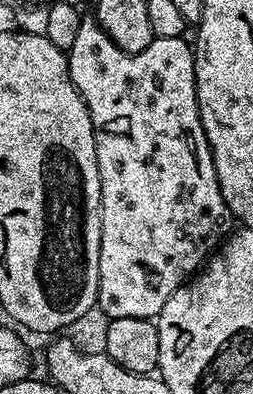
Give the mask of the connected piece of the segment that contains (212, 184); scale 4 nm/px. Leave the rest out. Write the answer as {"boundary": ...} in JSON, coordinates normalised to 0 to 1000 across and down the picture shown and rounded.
{"boundary":[[[324,43],[312,61],[312,76],[300,84],[296,107],[281,112],[265,129],[273,150],[273,190],[296,213],[296,223],[312,234],[320,251],[336,256],[344,284],[360,294],[360,315],[375,335],[375,396],[391,416],[391,467],[399,470],[399,627],[391,629],[391,731],[383,734],[383,777],[419,797],[419,810],[443,812],[455,807],[581,807],[593,812],[617,810],[621,799],[636,794],[644,772],[660,772],[660,761],[692,744],[711,726],[727,726],[735,716],[751,713],[798,683],[802,668],[870,627],[881,607],[909,591],[913,576],[925,571],[929,556],[913,536],[897,528],[897,518],[881,508],[881,487],[866,477],[866,457],[850,437],[850,416],[834,396],[834,376],[818,365],[818,345],[802,335],[802,315],[787,305],[787,264],[779,261],[779,226],[771,223],[771,152],[763,150],[763,117],[751,109],[731,109],[727,94],[708,96],[609,96],[605,109],[581,122],[565,122],[565,132],[534,132],[506,137],[486,132],[486,122],[470,122],[451,112],[431,94],[399,79],[399,63],[364,43]]]}

